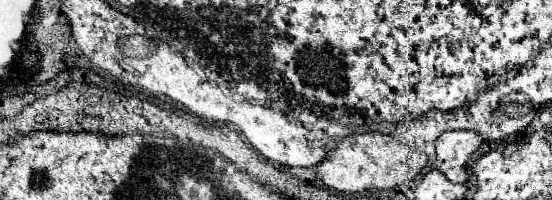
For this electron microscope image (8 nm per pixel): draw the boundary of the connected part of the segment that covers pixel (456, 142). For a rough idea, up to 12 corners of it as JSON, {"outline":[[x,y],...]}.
{"outline":[[477,132],[437,138],[437,168],[467,182],[467,160],[485,140]]}

